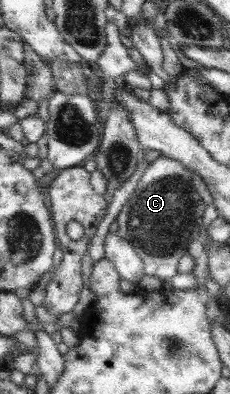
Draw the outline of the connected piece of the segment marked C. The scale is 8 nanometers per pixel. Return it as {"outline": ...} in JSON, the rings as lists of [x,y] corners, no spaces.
{"outline":[[[161,155],[149,162],[140,175],[133,193],[116,217],[116,232],[135,250],[142,261],[144,273],[153,275],[159,280],[169,279],[179,271],[179,259],[186,252],[188,244],[198,236],[197,230],[201,225],[201,217],[206,207],[200,195],[192,188],[192,172],[181,162],[169,160]]]}

